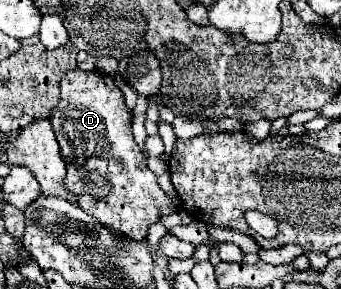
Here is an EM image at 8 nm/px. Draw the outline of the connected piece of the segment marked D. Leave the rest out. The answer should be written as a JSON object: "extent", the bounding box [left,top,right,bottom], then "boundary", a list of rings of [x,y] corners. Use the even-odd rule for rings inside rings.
{"extent":[51,70,173,240],"boundary":[[[83,70],[67,72],[61,80],[61,102],[51,124],[61,146],[61,156],[67,164],[65,186],[75,194],[81,192],[79,206],[87,214],[115,232],[143,240],[147,228],[157,222],[159,216],[173,212],[167,194],[159,188],[157,176],[147,168],[147,158],[139,152],[133,140],[131,114],[125,106],[123,92],[111,76]],[[89,160],[95,166],[93,172],[85,166]],[[113,200],[117,200],[117,204],[113,204]]]}

